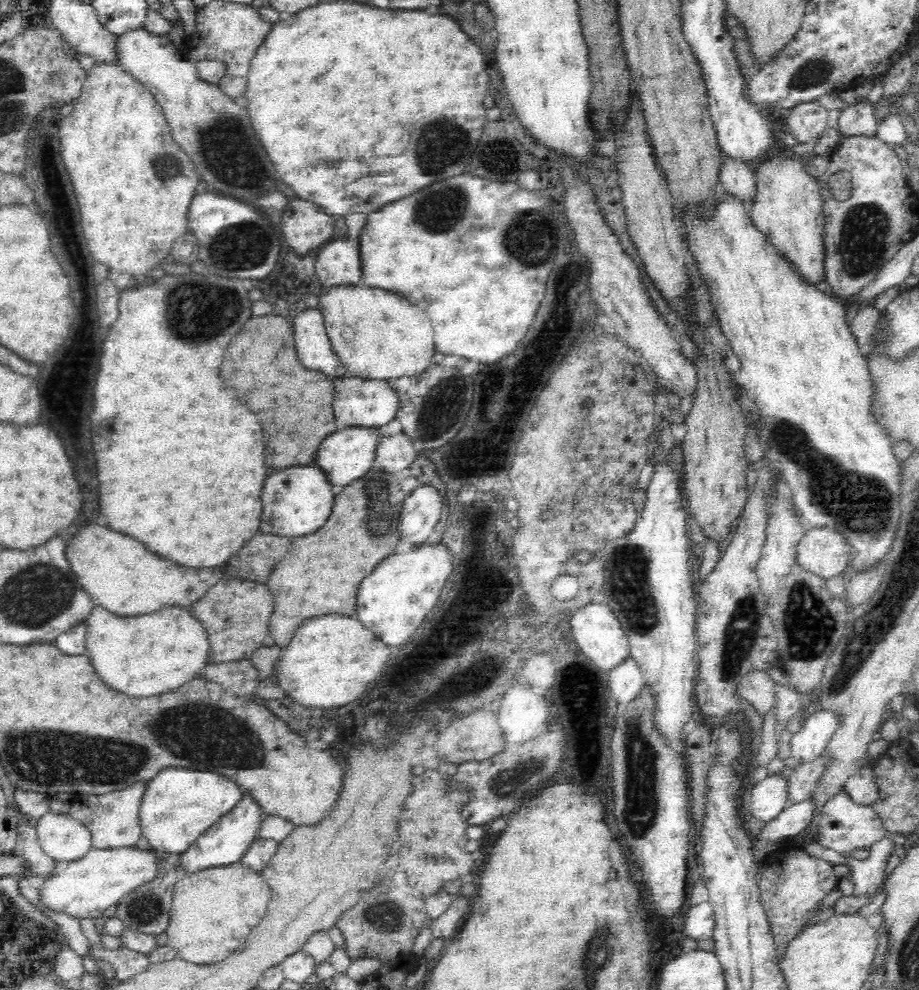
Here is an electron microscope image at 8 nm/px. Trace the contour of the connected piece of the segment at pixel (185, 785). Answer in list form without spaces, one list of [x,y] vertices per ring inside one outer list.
[[[166,768],[160,772],[148,786],[148,790],[142,796],[139,808],[139,823],[143,835],[153,851],[164,851],[174,856],[181,855],[188,850],[199,836],[208,830],[224,816],[228,814],[242,799],[243,790],[232,780],[214,774],[214,772],[194,772],[184,768]]]

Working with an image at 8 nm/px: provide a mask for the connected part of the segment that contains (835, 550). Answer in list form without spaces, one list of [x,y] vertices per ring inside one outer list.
[[[811,528],[798,541],[795,561],[802,570],[827,581],[840,574],[849,574],[851,554],[852,549],[837,532]]]

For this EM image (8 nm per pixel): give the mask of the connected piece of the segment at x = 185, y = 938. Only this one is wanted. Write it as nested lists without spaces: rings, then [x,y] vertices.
[[[241,861],[224,867],[212,867],[203,871],[194,872],[194,874],[191,875],[183,874],[181,875],[181,879],[176,882],[172,895],[171,917],[166,932],[167,940],[169,941],[167,946],[174,948],[174,950],[176,950],[177,956],[182,960],[188,960],[188,962],[197,965],[214,964],[220,962],[223,958],[230,956],[230,954],[232,954],[232,952],[234,952],[242,944],[242,942],[244,942],[245,938],[248,936],[248,933],[259,924],[260,919],[265,915],[270,895],[271,890],[268,886],[267,880],[264,880],[264,877],[261,875],[261,873],[254,872],[248,867],[245,867]]]

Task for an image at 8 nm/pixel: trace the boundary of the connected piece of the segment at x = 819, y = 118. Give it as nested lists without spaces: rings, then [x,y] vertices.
[[[804,102],[786,111],[786,126],[798,144],[814,141],[826,128],[829,110],[818,102]]]

